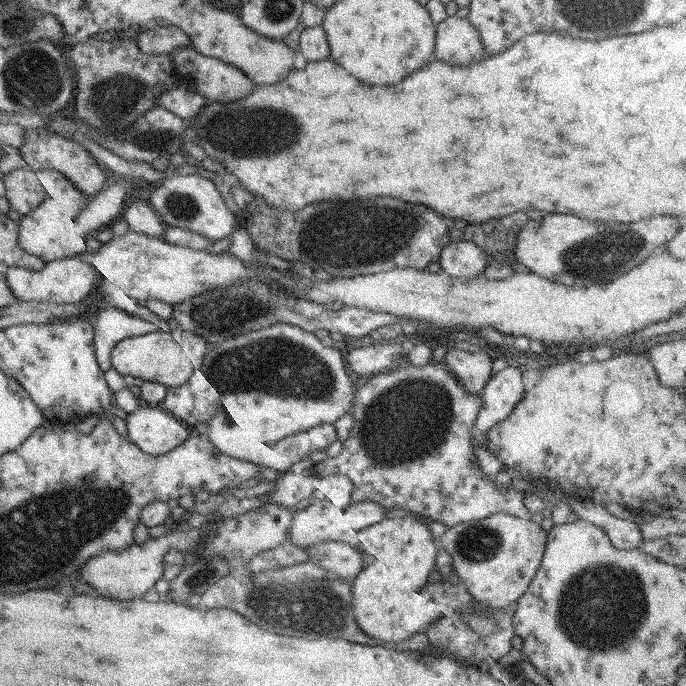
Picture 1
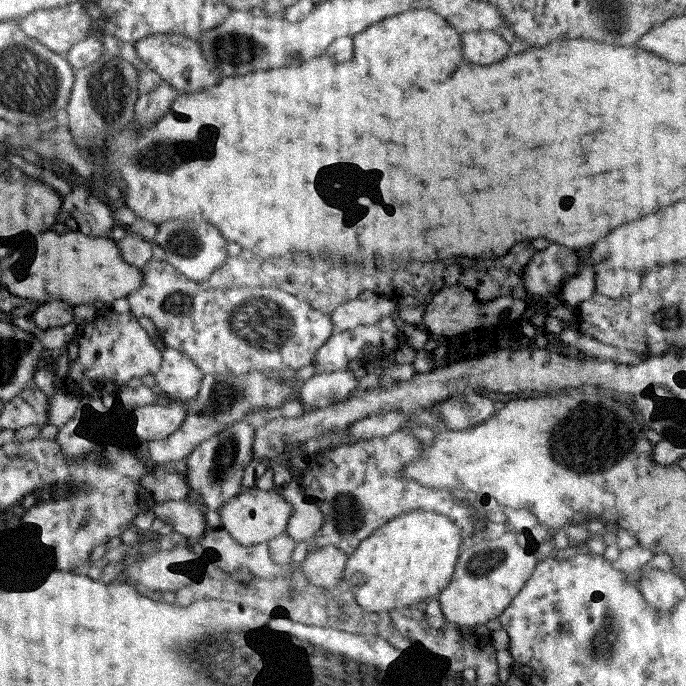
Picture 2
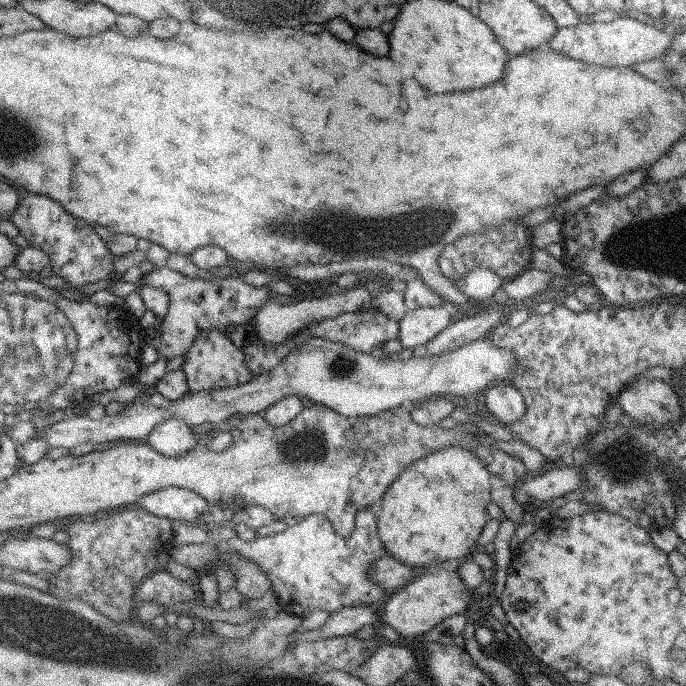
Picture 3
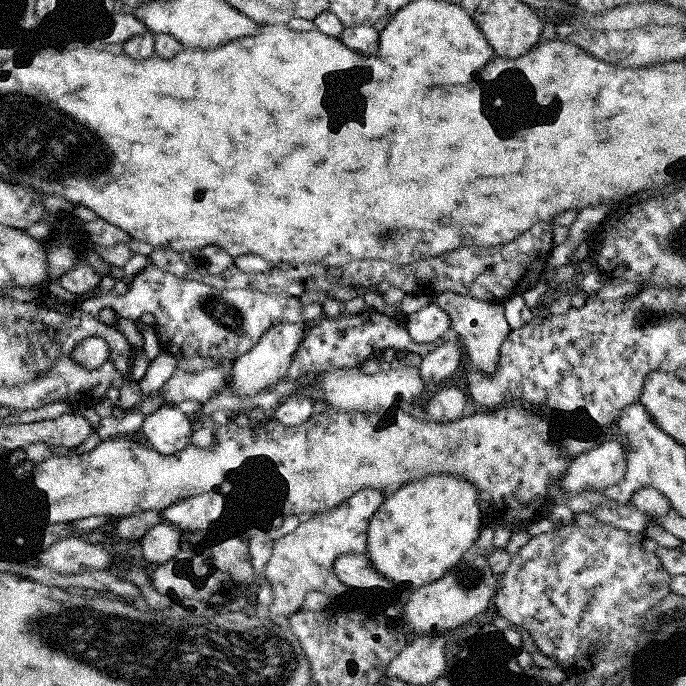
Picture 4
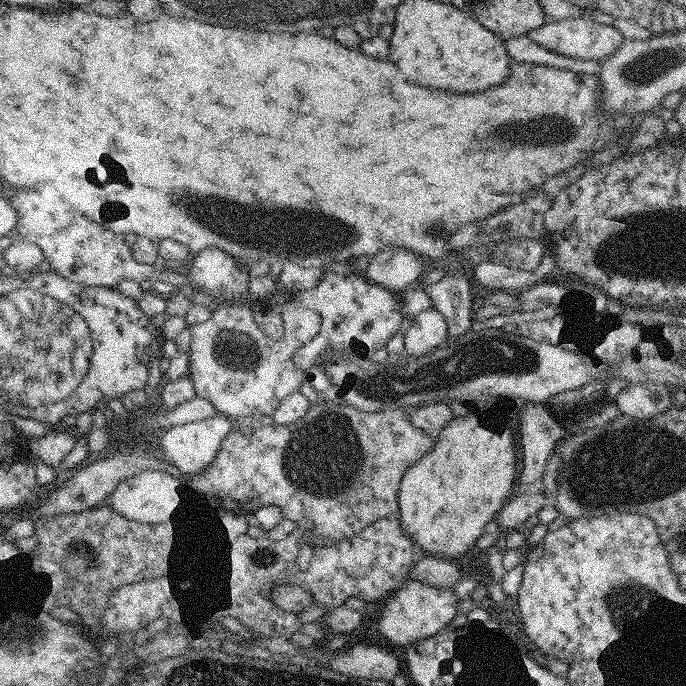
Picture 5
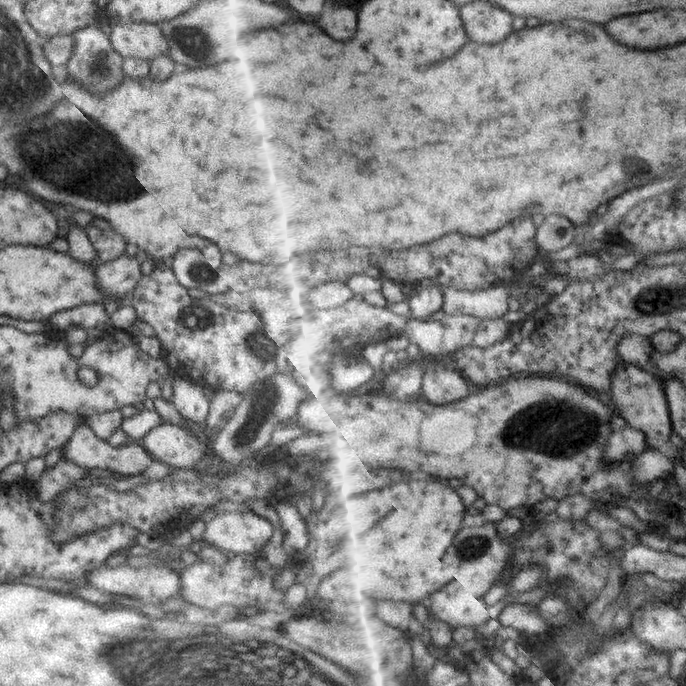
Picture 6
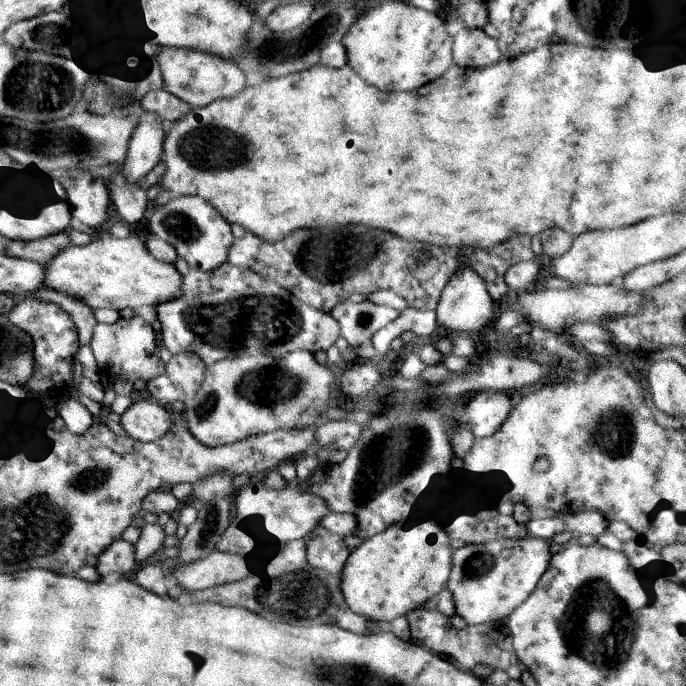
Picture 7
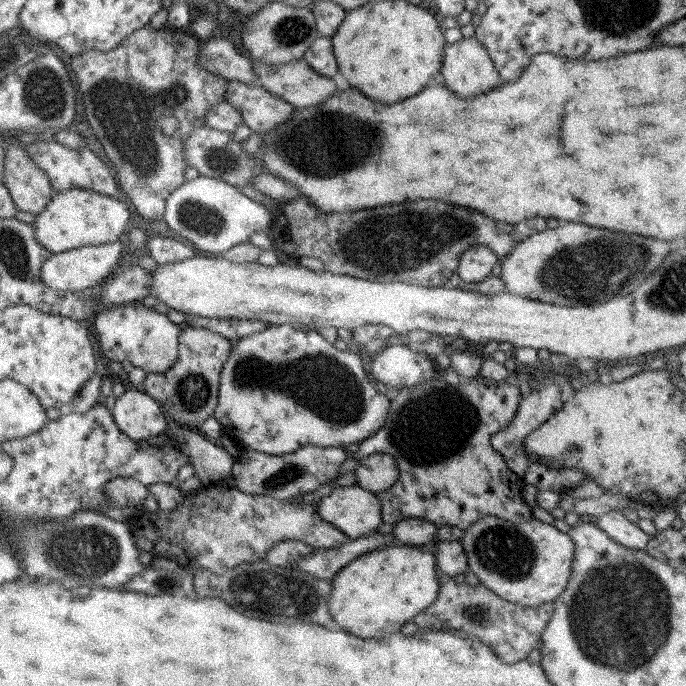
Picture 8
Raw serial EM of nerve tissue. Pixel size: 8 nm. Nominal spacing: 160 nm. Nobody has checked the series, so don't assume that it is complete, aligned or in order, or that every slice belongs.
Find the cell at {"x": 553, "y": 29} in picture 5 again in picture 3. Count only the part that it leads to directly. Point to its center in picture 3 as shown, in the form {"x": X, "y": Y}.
{"x": 629, "y": 41}

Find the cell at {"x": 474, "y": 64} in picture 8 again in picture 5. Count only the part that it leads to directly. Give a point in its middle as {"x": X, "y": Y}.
{"x": 510, "y": 11}

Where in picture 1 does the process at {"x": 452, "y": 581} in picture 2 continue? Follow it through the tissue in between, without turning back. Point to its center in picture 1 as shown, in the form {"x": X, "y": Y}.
{"x": 496, "y": 557}

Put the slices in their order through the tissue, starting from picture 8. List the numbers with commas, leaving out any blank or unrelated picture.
8, 1, 7, 2, 6, 4, 3, 5

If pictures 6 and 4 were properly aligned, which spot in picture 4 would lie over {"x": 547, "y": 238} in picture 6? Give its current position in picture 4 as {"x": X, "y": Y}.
{"x": 556, "y": 255}

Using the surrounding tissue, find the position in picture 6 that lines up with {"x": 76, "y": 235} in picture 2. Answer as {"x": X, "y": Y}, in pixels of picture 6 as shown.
{"x": 85, "y": 252}

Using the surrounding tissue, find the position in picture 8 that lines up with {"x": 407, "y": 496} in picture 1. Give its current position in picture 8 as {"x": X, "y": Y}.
{"x": 418, "y": 509}

